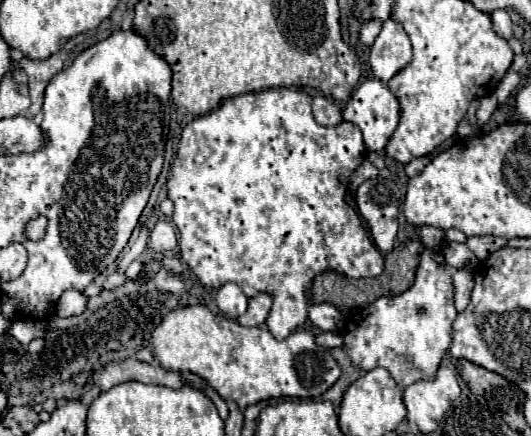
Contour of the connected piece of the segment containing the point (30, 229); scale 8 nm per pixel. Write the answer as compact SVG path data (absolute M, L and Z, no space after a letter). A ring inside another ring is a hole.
M39 215L37 219L31 219L25 229L23 229L23 235L29 239L29 241L41 241L47 233L47 219L43 215Z

